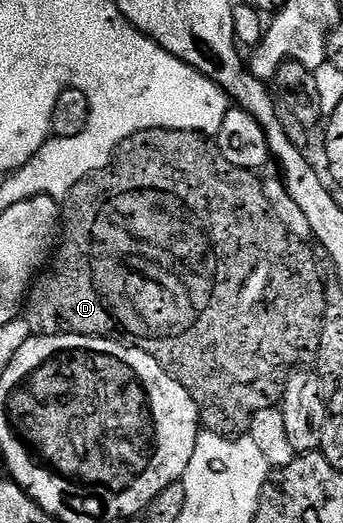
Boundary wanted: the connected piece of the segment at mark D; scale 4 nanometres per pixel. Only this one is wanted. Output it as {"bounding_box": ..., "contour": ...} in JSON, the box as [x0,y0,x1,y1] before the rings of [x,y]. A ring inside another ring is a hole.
{"bounding_box":[23,130,326,438],"contour":[[[144,130],[143,132],[135,132],[130,138],[123,139],[118,144],[118,148],[113,154],[111,161],[99,172],[90,174],[88,178],[83,179],[69,193],[69,197],[64,199],[59,223],[59,241],[56,243],[55,253],[52,255],[51,261],[48,263],[44,273],[34,281],[27,295],[27,301],[23,306],[23,317],[30,331],[37,336],[42,334],[82,334],[88,338],[109,338],[113,342],[123,343],[124,346],[139,348],[143,352],[147,352],[147,356],[151,356],[154,361],[158,362],[175,381],[183,384],[183,388],[189,393],[191,400],[197,406],[200,425],[208,433],[218,434],[224,438],[236,438],[244,435],[248,431],[252,418],[257,412],[262,412],[264,409],[271,409],[280,403],[281,398],[285,394],[285,386],[289,382],[290,374],[300,371],[302,368],[312,367],[316,363],[317,353],[319,352],[319,340],[323,332],[323,316],[325,315],[326,279],[324,277],[321,278],[321,270],[317,267],[316,258],[309,251],[310,247],[295,236],[291,236],[291,232],[287,232],[285,225],[274,216],[271,204],[265,195],[265,188],[262,181],[260,179],[257,181],[254,178],[256,178],[254,171],[234,168],[231,164],[227,164],[227,160],[222,156],[221,151],[217,149],[216,145],[206,135],[196,134],[194,130]]]}

